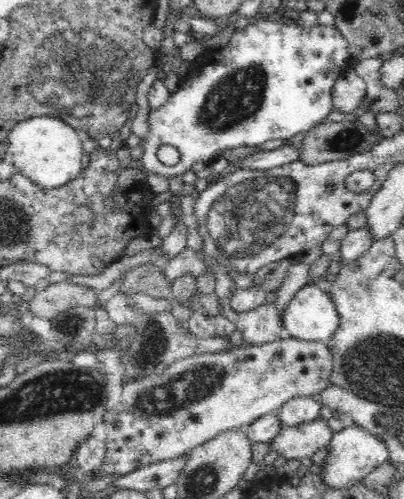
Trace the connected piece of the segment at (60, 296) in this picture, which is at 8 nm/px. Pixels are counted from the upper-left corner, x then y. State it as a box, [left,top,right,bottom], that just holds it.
[29,281,99,321]

